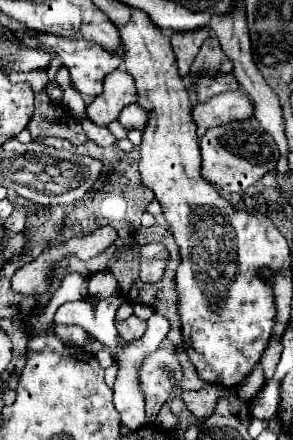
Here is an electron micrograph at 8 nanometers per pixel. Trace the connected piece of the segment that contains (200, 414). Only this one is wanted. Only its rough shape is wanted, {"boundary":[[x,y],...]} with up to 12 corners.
{"boundary":[[207,384],[181,394],[185,406],[201,420],[215,410],[219,396],[233,388]]}

